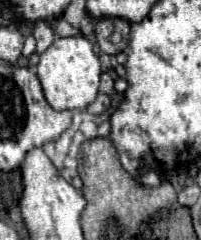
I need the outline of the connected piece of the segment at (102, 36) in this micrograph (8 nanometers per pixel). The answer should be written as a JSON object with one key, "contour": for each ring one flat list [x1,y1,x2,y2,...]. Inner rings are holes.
{"contour":[[99,19,95,23,95,35,97,35,97,43,99,43,99,49,107,55,117,55,121,53,125,47,127,47,127,39,129,39,129,23,125,19],[113,31,119,31,121,33,121,43,115,45,109,41,111,33]]}

